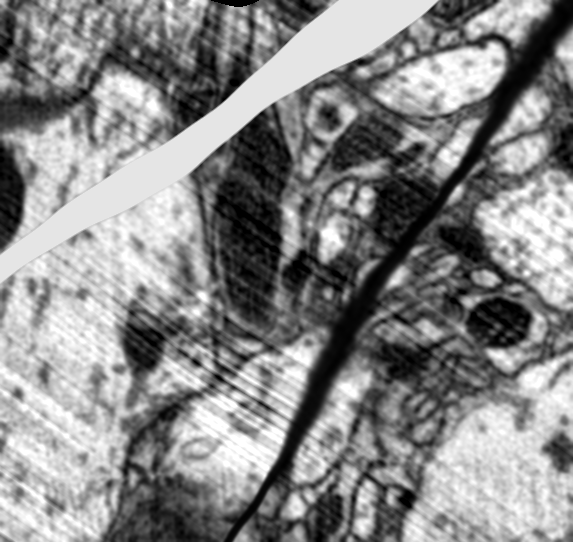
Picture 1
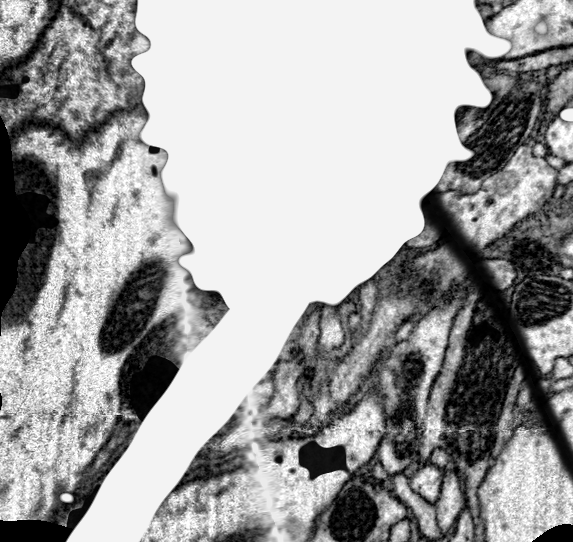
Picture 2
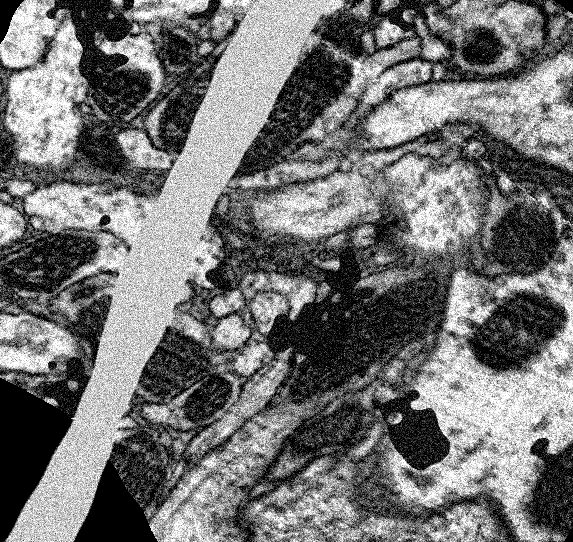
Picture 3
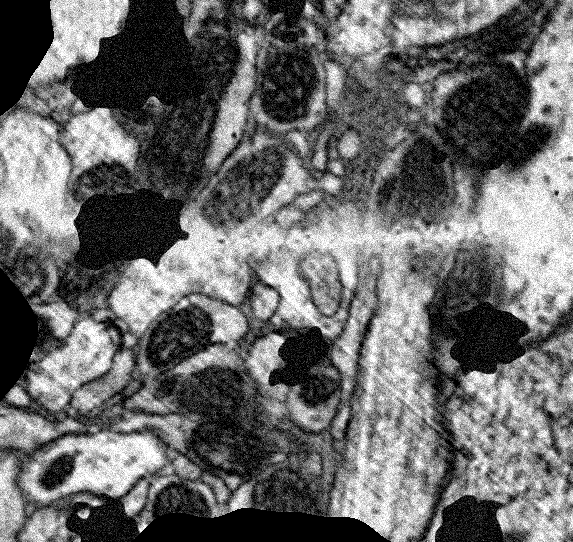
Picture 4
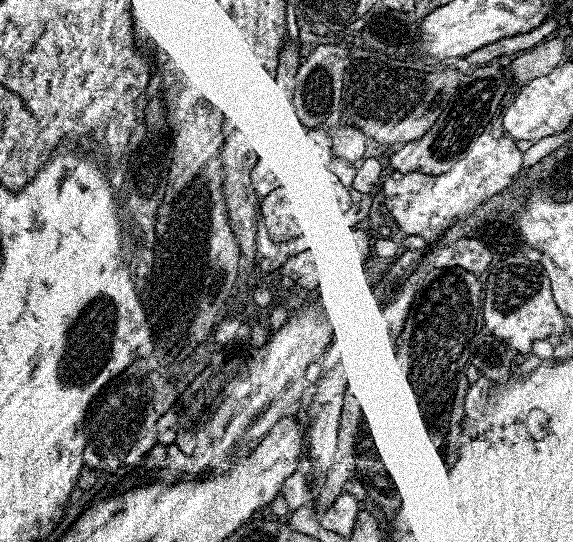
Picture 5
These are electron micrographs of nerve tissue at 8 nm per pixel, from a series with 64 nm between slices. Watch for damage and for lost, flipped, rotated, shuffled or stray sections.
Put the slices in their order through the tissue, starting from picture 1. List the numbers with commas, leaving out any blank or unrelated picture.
1, 3, 5, 2, 4

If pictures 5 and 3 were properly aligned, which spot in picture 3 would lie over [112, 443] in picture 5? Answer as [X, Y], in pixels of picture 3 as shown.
[534, 218]

